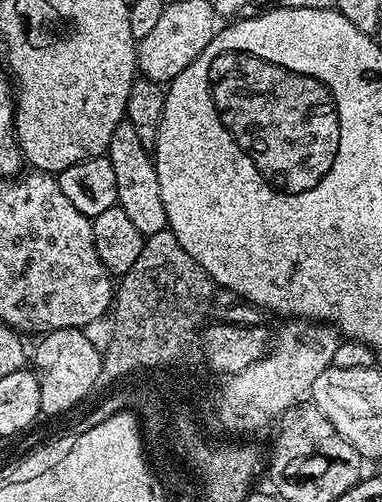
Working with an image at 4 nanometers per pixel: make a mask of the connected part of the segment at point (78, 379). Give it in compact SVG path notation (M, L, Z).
M60 328L46 332L37 344L37 353L32 353L31 368L37 373L39 402L47 417L61 416L69 412L93 387L98 387L102 366L102 349L93 345L93 340L82 329Z

